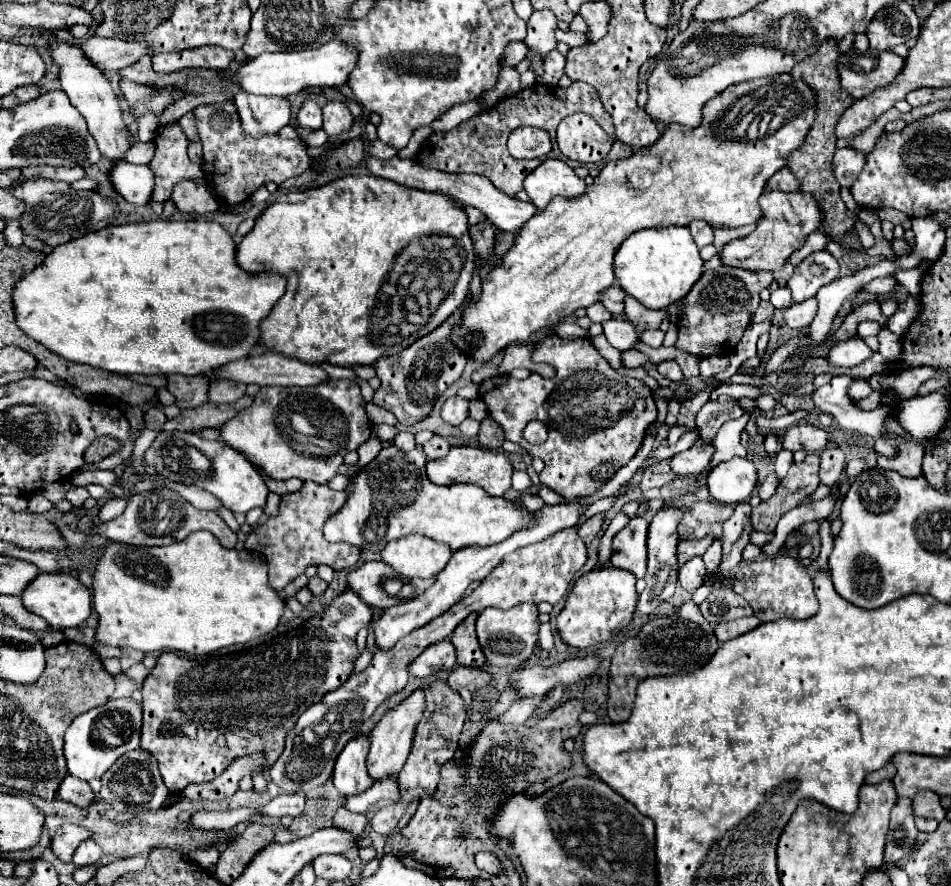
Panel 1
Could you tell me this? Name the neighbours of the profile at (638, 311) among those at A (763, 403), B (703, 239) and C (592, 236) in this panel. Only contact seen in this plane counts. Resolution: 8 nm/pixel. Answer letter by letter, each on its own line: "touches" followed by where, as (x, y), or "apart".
A: apart
B: apart
C: apart

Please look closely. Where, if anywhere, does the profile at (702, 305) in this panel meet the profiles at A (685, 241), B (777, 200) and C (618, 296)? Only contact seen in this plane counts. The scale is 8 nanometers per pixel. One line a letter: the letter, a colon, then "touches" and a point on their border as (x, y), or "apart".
A: touches (693, 285)
B: touches (746, 268)
C: apart

